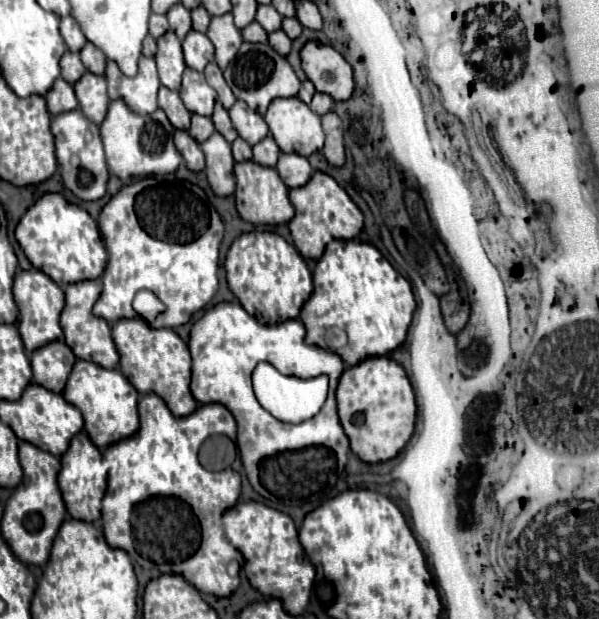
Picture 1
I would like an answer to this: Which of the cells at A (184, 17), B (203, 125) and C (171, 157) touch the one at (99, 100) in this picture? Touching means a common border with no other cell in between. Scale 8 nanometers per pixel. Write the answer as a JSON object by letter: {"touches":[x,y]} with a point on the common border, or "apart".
{"A":"apart","B":"apart","C":{"touches":[106,113]}}

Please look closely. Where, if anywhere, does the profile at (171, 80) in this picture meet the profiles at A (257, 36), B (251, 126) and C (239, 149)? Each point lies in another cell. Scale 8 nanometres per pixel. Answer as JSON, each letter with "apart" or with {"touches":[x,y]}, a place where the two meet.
{"A":"apart","B":"apart","C":"apart"}

